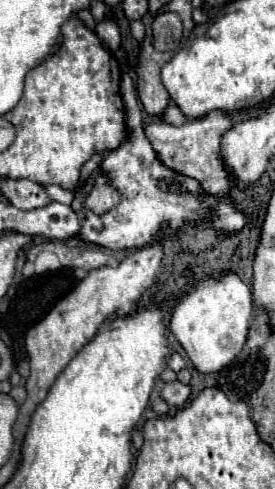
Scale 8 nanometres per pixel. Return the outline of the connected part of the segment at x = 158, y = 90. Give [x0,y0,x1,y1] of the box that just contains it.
[136,34,172,116]

